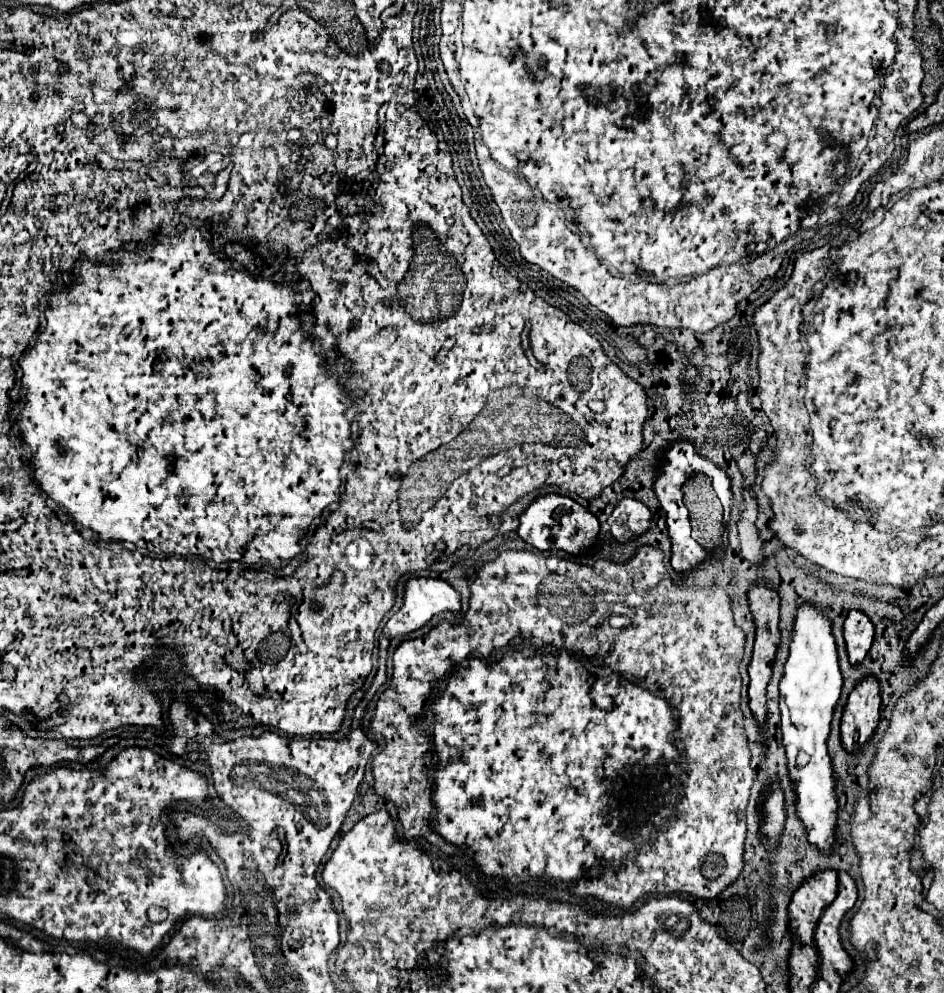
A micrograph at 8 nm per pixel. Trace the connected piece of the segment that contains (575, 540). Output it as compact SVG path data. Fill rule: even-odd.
M557 494L541 496L519 516L519 520L521 520L519 536L537 550L557 548L573 556L579 554L589 556L599 542L599 526L601 526L599 520L589 510L585 510L567 496L557 496Z

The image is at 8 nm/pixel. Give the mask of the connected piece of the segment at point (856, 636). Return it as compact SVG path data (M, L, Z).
M851 610L845 620L845 642L847 642L851 666L857 666L865 660L873 644L873 634L875 630L873 630L871 620L863 612Z

